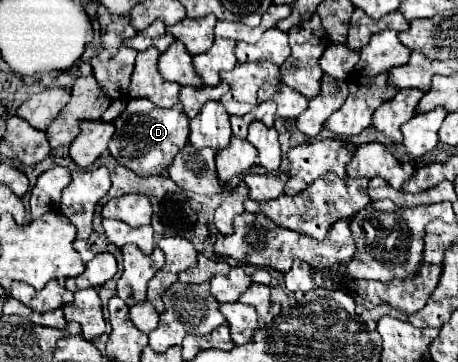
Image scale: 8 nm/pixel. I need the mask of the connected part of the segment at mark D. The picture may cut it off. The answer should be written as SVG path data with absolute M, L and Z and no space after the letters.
M130 99L126 111L112 121L116 127L114 139L110 141L108 149L110 155L126 169L134 171L138 177L162 175L174 155L188 143L188 117L182 107L156 107L150 99Z

